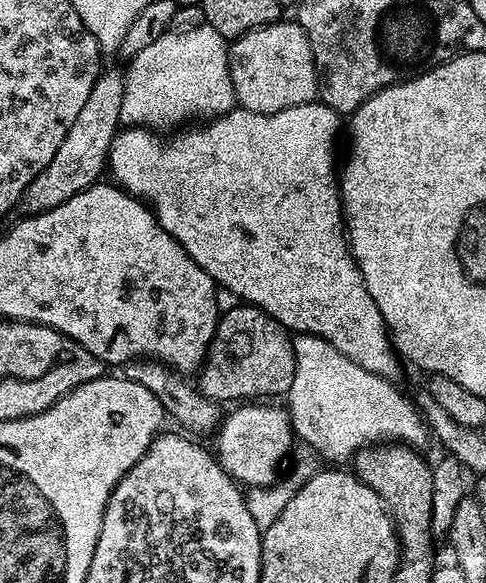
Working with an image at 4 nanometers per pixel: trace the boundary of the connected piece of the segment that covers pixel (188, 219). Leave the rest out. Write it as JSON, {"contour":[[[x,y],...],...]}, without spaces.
{"contour":[[[315,100],[313,102],[305,102],[300,104],[296,108],[284,108],[280,112],[275,114],[261,114],[260,112],[252,112],[251,110],[244,110],[241,108],[235,108],[229,110],[226,114],[219,114],[217,118],[207,121],[205,124],[198,124],[195,130],[183,129],[183,134],[175,133],[174,139],[171,142],[165,142],[161,133],[155,132],[149,128],[122,128],[119,129],[118,135],[114,137],[114,142],[110,145],[110,156],[108,159],[109,173],[114,173],[113,181],[117,183],[121,189],[131,193],[135,198],[139,200],[145,200],[152,207],[155,214],[158,215],[158,222],[164,228],[164,232],[168,232],[168,236],[172,236],[180,244],[180,248],[184,248],[184,252],[188,252],[188,256],[192,256],[192,260],[196,260],[196,264],[200,264],[200,268],[204,268],[204,272],[208,272],[208,276],[212,276],[212,280],[219,287],[222,286],[226,290],[231,290],[235,294],[235,299],[241,300],[243,303],[259,306],[264,312],[268,312],[281,324],[291,332],[297,332],[299,334],[315,334],[318,337],[322,337],[324,340],[332,344],[332,347],[338,349],[348,358],[352,360],[353,364],[358,364],[362,368],[366,368],[368,372],[375,373],[376,376],[384,377],[389,380],[397,379],[398,374],[398,362],[400,363],[399,355],[396,353],[393,346],[390,344],[390,335],[386,332],[386,325],[384,320],[380,316],[380,308],[376,308],[376,300],[372,300],[372,295],[368,293],[368,288],[364,284],[364,276],[360,272],[360,268],[354,263],[354,256],[350,253],[350,244],[348,241],[348,235],[346,227],[344,225],[344,219],[342,217],[342,199],[340,197],[340,178],[336,173],[336,166],[334,170],[334,141],[338,138],[338,121],[340,121],[340,115],[338,111],[334,110],[331,106],[323,104],[321,101]]]}

